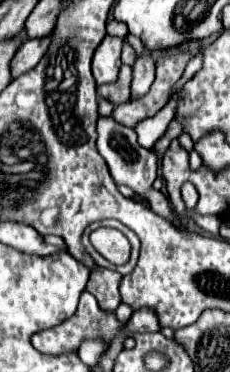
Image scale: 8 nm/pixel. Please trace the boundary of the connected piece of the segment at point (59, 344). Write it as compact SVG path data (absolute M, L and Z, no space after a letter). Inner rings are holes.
M88 291L82 293L80 297L80 305L78 305L78 311L66 319L62 325L56 325L54 329L46 329L46 331L38 331L32 335L32 345L42 351L42 353L48 353L48 355L62 355L62 353L72 353L72 351L78 351L82 341L86 339L100 339L104 343L112 343L114 337L126 333L126 323L118 321L116 313L114 311L104 311L100 309L98 301L94 295L90 295Z

